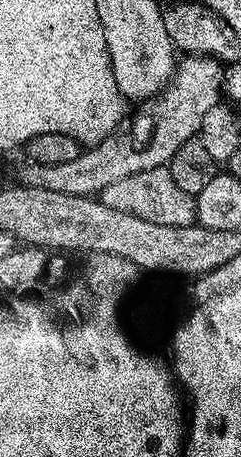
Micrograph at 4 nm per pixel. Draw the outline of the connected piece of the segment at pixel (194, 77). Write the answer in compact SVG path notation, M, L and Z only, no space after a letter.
M193 54L181 57L175 65L173 80L150 101L153 107L154 128L148 145L138 151L135 142L124 130L119 130L104 142L83 151L72 162L62 162L58 166L30 161L23 163L24 166L18 172L19 185L91 197L100 194L108 186L123 181L124 178L169 165L171 158L184 142L193 139L202 128L205 114L221 103L225 69L225 65L213 57Z

